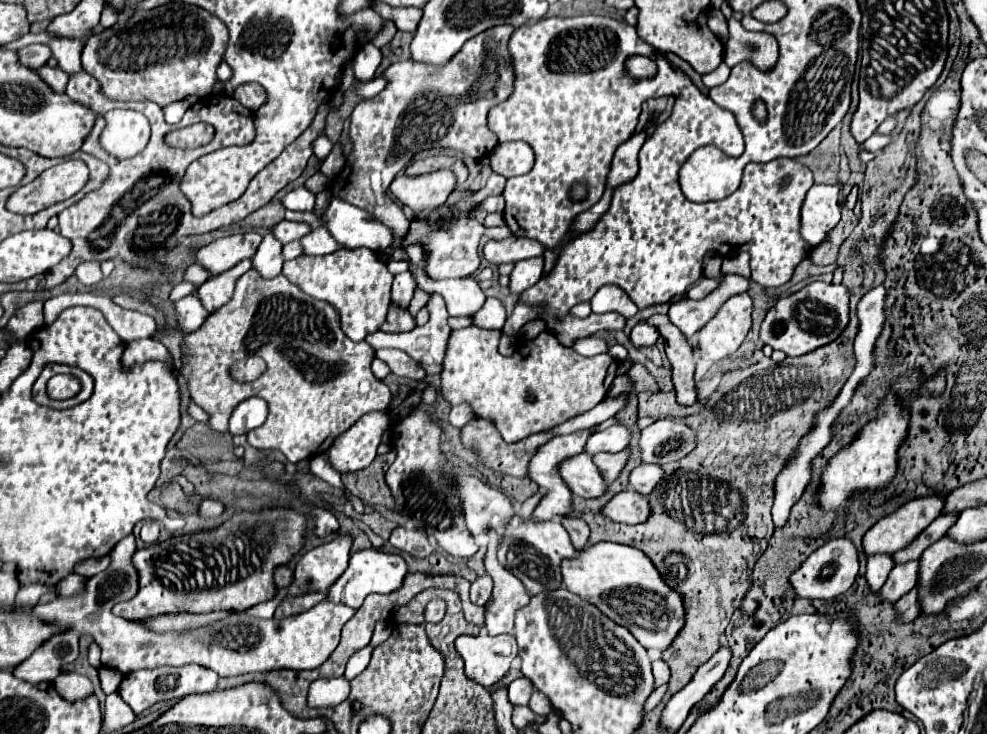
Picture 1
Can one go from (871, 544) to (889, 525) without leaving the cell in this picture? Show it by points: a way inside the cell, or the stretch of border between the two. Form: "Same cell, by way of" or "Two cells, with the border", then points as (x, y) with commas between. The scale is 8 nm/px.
Same cell, by way of (877, 532)

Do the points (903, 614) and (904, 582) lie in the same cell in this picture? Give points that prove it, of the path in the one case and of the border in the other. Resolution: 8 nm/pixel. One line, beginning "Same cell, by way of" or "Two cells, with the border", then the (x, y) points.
Two cells, with the border (894, 603), (900, 600), (902, 596), (905, 596), (908, 592), (910, 592), (910, 590), (912, 590), (914, 586), (918, 585)

